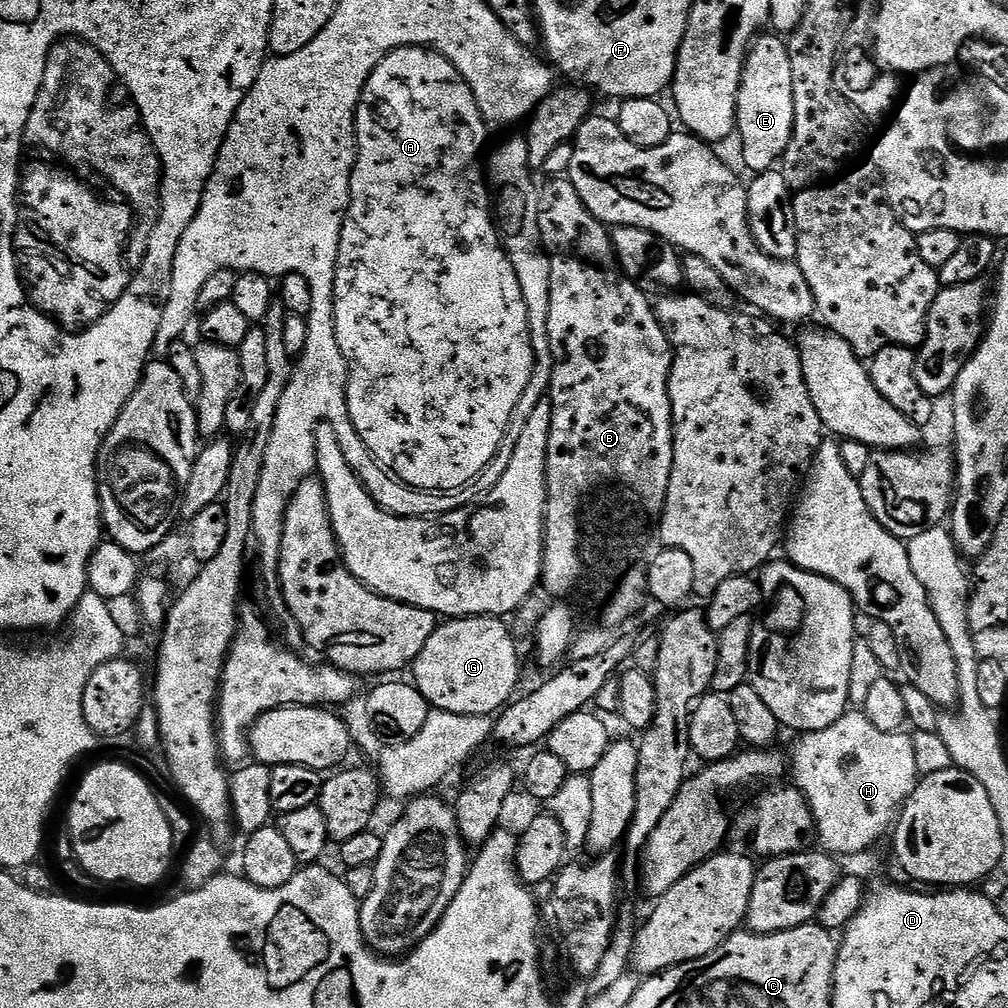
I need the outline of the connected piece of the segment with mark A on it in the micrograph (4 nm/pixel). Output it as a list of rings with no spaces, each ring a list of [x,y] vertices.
[[[395,48],[388,55],[383,56],[378,66],[370,74],[370,78],[364,84],[360,92],[360,101],[356,107],[356,165],[352,167],[352,181],[350,182],[350,198],[348,199],[348,215],[344,217],[340,245],[338,246],[338,262],[334,274],[334,326],[338,346],[348,363],[348,409],[350,418],[354,422],[354,430],[358,430],[358,438],[366,442],[370,454],[379,462],[382,467],[387,468],[401,484],[407,484],[410,488],[429,494],[448,494],[444,492],[456,492],[459,488],[467,486],[471,480],[479,481],[484,473],[488,471],[488,465],[498,454],[502,446],[502,438],[510,426],[510,418],[514,414],[514,406],[518,406],[518,398],[526,391],[526,385],[530,383],[532,371],[534,370],[534,350],[530,338],[530,326],[526,314],[526,302],[522,298],[522,286],[518,286],[518,278],[514,274],[514,266],[508,261],[508,254],[504,245],[500,243],[500,234],[497,225],[494,223],[494,204],[488,201],[490,196],[490,184],[486,179],[486,164],[480,161],[480,155],[484,152],[484,139],[490,132],[489,125],[485,124],[484,116],[478,110],[478,102],[470,90],[470,86],[460,77],[458,70],[444,56],[427,48]]]

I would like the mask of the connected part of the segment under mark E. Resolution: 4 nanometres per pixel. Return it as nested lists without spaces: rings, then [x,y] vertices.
[[[761,34],[744,60],[736,99],[736,133],[743,143],[744,168],[752,174],[773,171],[783,161],[794,130],[794,77],[787,43],[779,35]]]

